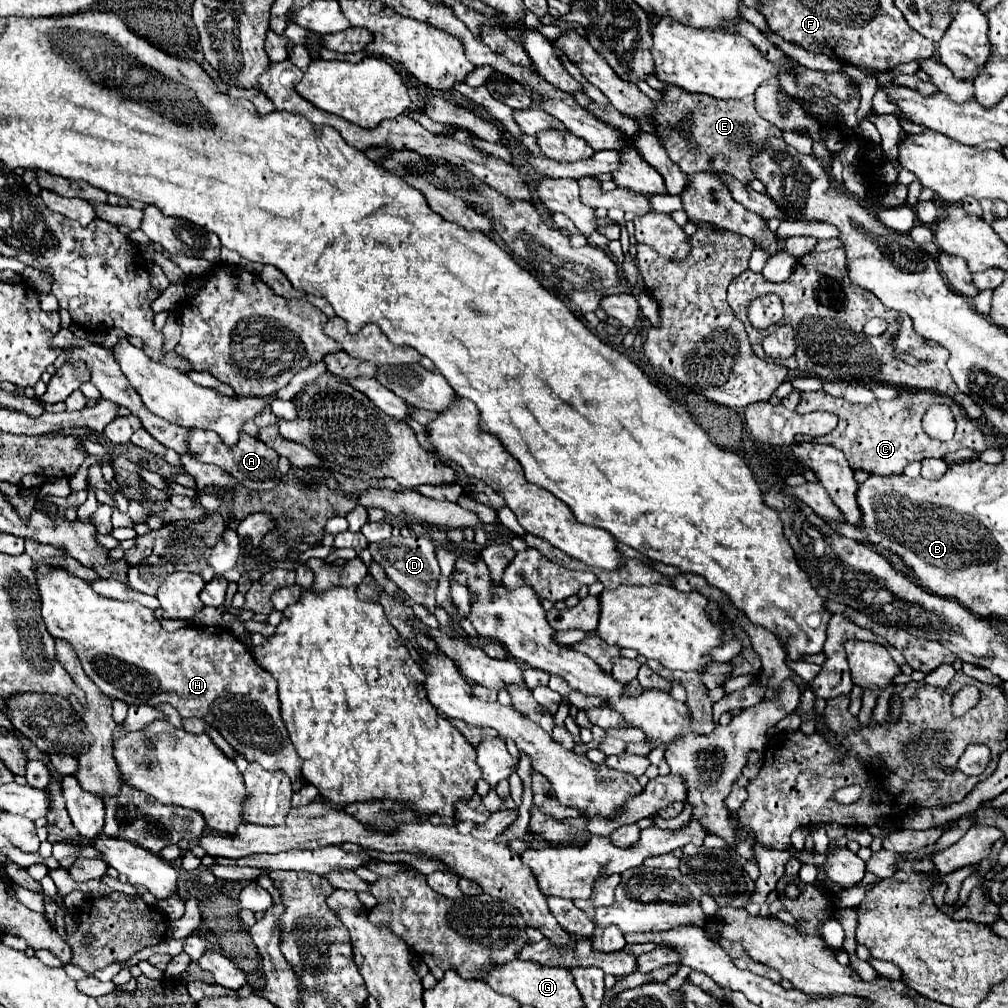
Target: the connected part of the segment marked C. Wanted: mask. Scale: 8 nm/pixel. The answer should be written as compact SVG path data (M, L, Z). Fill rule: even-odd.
M815 391L815 393L801 393L801 401L795 409L799 415L811 413L811 411L829 411L839 417L839 425L823 437L797 437L797 443L803 441L817 441L831 445L839 451L843 451L845 459L849 461L851 469L863 469L873 475L889 475L889 473L903 473L905 465L911 461L923 461L927 457L943 457L949 451L957 451L963 447L973 449L975 453L981 453L987 449L983 433L977 429L973 421L967 419L965 411L949 397L931 393L931 391L899 391L899 397L893 401L875 401L871 405L851 405L845 399L837 399L827 395L825 391ZM935 403L947 403L949 407L955 407L955 423L957 431L955 437L947 443L937 441L929 437L923 427L921 419L927 413L927 409Z

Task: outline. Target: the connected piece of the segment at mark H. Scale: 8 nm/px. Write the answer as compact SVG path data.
M63 569L37 573L37 583L41 593L41 617L47 625L47 631L55 639L65 639L73 645L83 671L101 689L101 693L121 699L129 705L169 703L179 711L181 717L199 717L213 725L237 753L245 755L247 763L259 763L271 773L283 771L291 781L303 781L303 759L297 755L295 745L289 739L289 731L281 719L275 677L261 669L249 647L233 633L225 631L225 627L189 625L185 629L167 633L151 609L139 603L123 603L103 597L95 593L83 579Z

